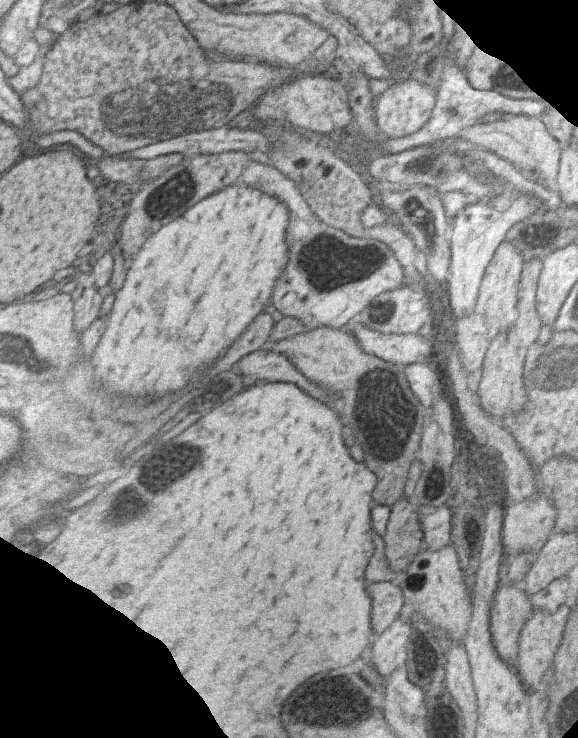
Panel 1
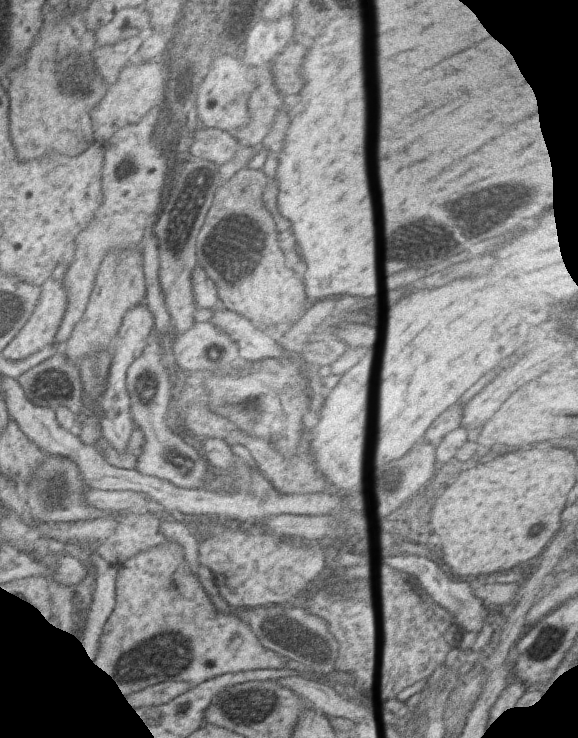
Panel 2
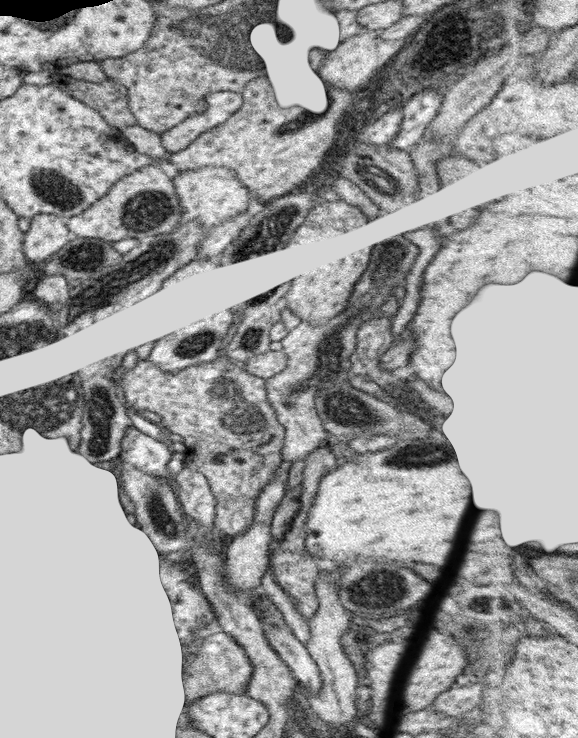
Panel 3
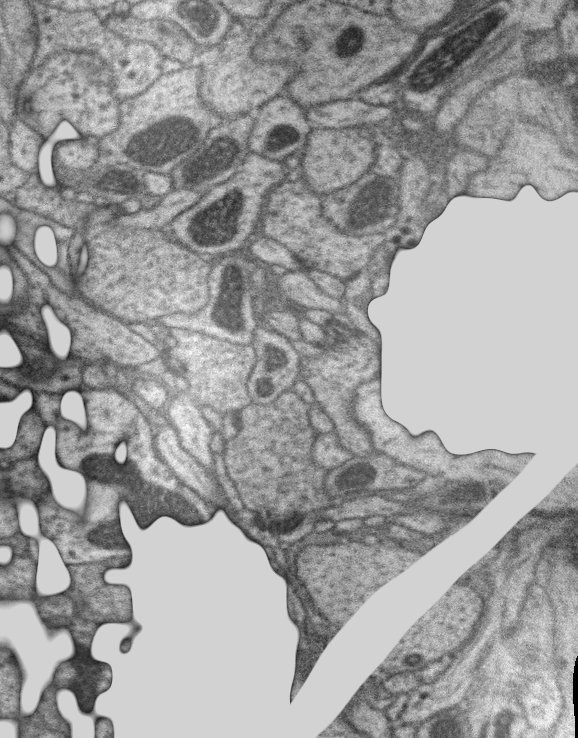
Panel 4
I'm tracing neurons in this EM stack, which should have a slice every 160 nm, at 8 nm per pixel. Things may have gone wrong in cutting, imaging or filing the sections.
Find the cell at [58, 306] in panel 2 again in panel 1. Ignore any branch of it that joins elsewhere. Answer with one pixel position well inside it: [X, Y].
[560, 271]

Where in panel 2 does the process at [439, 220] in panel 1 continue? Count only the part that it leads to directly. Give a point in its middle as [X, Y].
[165, 454]

